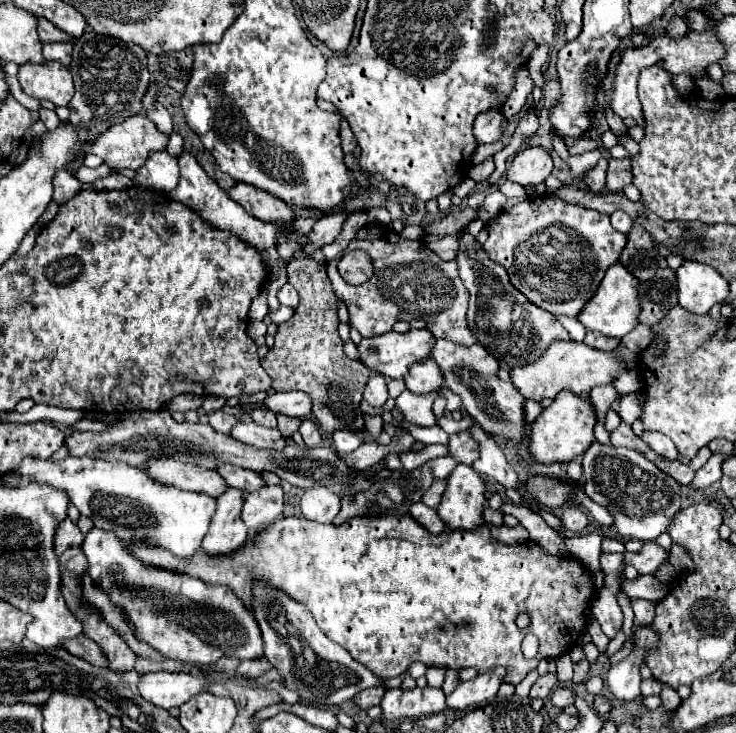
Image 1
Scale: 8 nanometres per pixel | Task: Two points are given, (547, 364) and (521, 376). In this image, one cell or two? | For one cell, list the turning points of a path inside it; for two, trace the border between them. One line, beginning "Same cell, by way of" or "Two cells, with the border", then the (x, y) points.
Same cell, by way of (534, 371)

